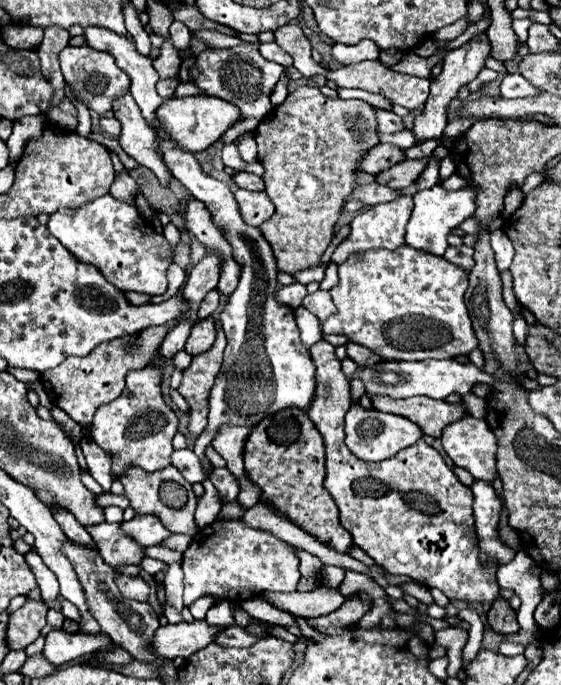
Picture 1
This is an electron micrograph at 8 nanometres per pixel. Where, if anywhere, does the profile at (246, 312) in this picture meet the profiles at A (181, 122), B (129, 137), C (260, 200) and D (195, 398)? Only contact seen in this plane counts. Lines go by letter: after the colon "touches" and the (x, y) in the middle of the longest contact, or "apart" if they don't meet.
A: touches (177, 145)
B: touches (166, 166)
C: touches (240, 214)
D: touches (214, 382)

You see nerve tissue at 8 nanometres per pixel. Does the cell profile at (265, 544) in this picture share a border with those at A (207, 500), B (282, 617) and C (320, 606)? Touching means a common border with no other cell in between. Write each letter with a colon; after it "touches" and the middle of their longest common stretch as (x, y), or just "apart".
A: touches (207, 525)
B: touches (250, 597)
C: touches (278, 591)

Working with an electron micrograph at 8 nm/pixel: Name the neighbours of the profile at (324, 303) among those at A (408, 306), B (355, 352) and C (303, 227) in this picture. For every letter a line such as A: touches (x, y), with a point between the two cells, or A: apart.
A: touches (334, 305)
B: apart
C: apart

